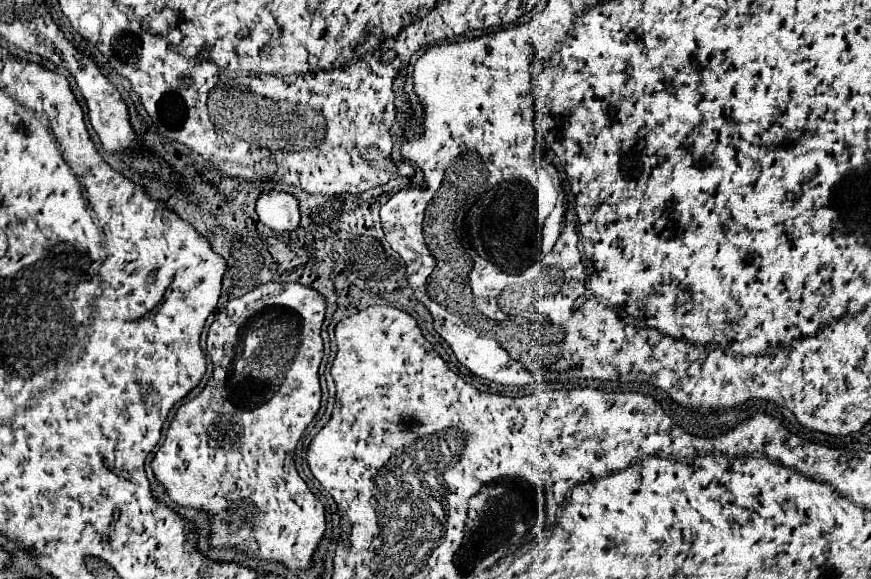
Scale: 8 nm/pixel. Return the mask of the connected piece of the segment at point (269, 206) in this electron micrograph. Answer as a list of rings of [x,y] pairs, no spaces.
[[[265,192],[257,198],[255,210],[259,220],[277,232],[295,230],[299,224],[299,202],[287,192]]]

